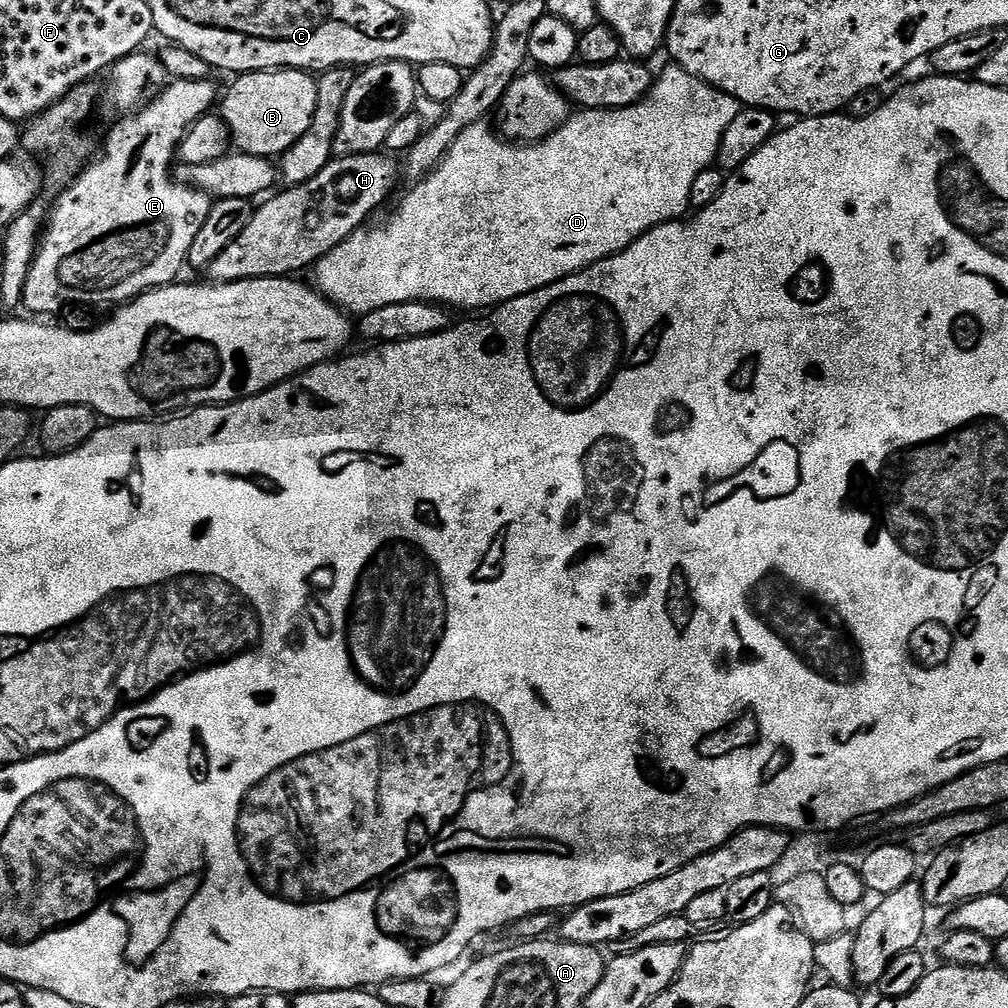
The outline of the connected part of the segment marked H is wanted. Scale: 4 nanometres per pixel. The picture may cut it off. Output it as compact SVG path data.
M367 152L357 156L341 156L334 158L319 174L314 174L310 182L302 182L295 186L285 187L285 192L277 191L271 198L265 199L264 205L257 207L252 213L250 222L246 222L246 230L214 258L214 262L206 269L207 279L212 282L229 284L235 280L257 280L263 276L291 277L300 274L303 268L311 269L334 246L338 246L350 234L365 227L368 215L387 198L396 184L398 164L393 157L380 152Z

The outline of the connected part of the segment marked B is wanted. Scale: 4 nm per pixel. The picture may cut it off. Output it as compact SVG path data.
M277 68L267 72L245 72L233 80L236 81L225 96L223 93L221 108L218 108L232 135L233 145L251 156L283 156L302 134L306 134L310 118L314 118L314 106L318 102L317 77L298 68Z

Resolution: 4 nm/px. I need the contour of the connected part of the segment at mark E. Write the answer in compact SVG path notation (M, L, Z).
M173 79L165 84L143 107L120 118L120 121L113 126L112 133L108 136L108 141L104 144L104 157L101 160L99 158L93 159L85 167L84 171L61 191L64 193L57 198L56 205L53 208L51 205L50 215L47 217L46 227L42 232L40 246L36 249L36 257L30 266L30 274L26 278L23 307L32 311L29 313L44 314L40 312L50 311L55 306L56 299L73 300L76 304L112 304L111 306L119 306L129 300L135 300L137 296L142 295L143 292L148 292L152 288L163 288L165 284L173 283L179 277L176 275L182 270L185 271L188 255L190 254L190 246L194 246L194 238L198 234L198 230L202 230L202 222L206 222L214 200L213 197L207 196L205 192L200 192L198 189L182 184L175 179L172 159L174 161L177 159L180 144L183 142L185 134L188 133L189 126L198 118L207 116L213 111L214 105L218 100L218 92L216 96L216 88L212 83L211 79Z

